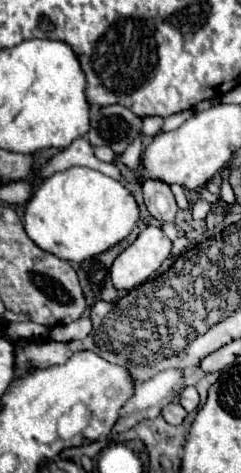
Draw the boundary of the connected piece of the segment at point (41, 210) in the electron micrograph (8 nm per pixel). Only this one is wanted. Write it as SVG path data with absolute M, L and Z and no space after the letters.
M72 166L44 178L24 212L26 234L42 250L68 262L82 262L102 254L124 240L138 220L140 208L132 192L122 182L84 166Z

